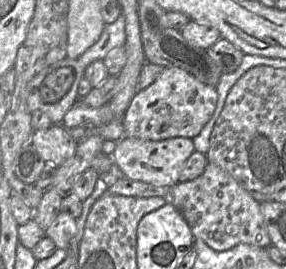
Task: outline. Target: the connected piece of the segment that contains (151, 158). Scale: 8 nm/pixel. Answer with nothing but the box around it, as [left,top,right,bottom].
[112,137,194,187]

